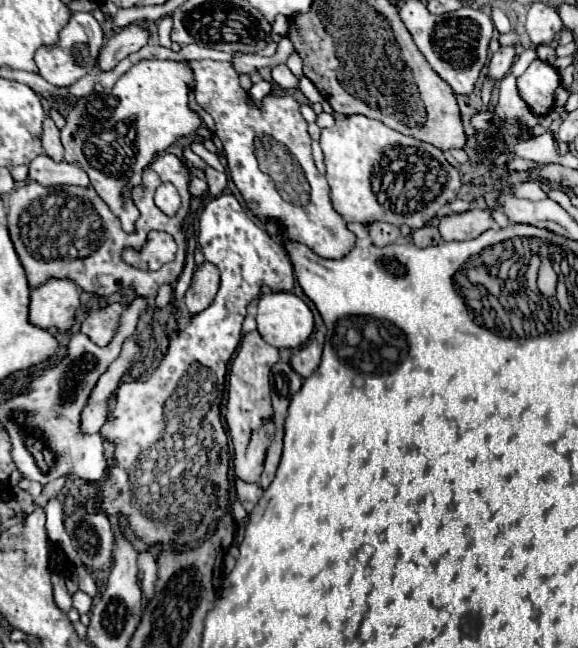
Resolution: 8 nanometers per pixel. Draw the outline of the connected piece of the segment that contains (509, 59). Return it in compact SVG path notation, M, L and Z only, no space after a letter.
M500 47L494 55L492 55L492 59L488 61L488 75L486 75L486 79L488 81L500 81L508 71L510 71L510 67L512 67L512 63L514 63L514 47Z

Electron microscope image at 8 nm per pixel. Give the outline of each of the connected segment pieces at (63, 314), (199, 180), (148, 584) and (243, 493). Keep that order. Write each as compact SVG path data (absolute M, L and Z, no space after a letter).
M50 279L30 293L30 323L52 331L68 333L80 307L80 291L72 281Z
M202 175L192 177L192 181L190 181L190 193L192 193L194 197L204 197L206 191L208 191L208 183L206 183L206 179L204 179Z
M150 551L138 553L138 579L142 581L142 591L146 599L152 599L156 583L156 561Z
M232 477L232 483L234 483L234 489L236 489L238 501L246 509L246 513L250 513L254 509L254 505L258 503L258 499L262 497L262 487L258 483L244 483L236 477Z

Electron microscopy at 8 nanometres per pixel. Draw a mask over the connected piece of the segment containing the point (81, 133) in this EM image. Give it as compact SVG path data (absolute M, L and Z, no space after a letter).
M142 59L140 63L132 65L112 89L104 89L100 95L90 93L74 105L74 109L66 117L66 127L62 129L62 145L64 145L64 159L68 163L78 163L90 175L92 187L98 195L106 201L112 213L120 219L122 229L126 233L136 231L136 219L140 211L126 211L126 197L130 187L142 185L142 173L152 163L152 159L166 151L176 139L192 135L202 119L190 107L190 91L194 91L196 81L192 75L192 67L188 61L172 61L172 59Z

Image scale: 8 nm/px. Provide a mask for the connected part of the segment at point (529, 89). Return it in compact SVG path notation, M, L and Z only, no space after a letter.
M534 59L526 73L518 77L518 89L522 93L522 99L530 103L530 109L536 115L546 115L554 107L554 89L560 85L560 73L540 61Z

